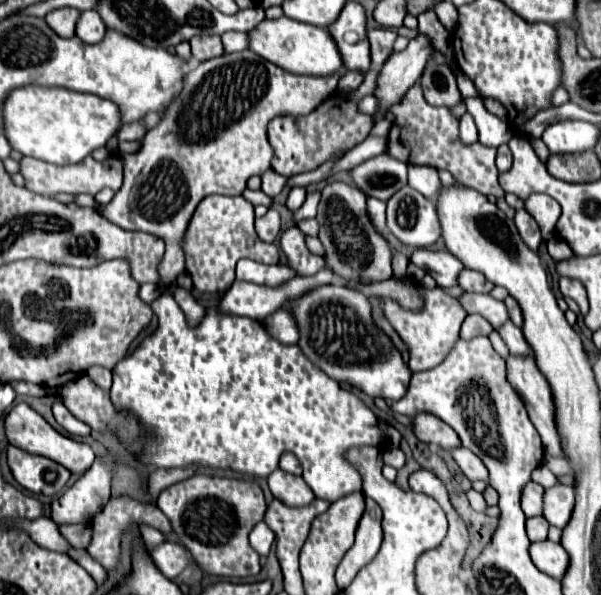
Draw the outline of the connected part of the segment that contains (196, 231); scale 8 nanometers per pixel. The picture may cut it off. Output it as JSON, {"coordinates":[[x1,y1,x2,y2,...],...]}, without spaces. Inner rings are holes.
{"coordinates":[[207,196,185,230,185,270,193,280,195,290,215,292,215,276,219,278,219,292,225,292,235,280,235,264,241,258,251,258,263,264,277,264,279,250,275,244,265,244,257,238,253,228,253,204,243,196]]}

